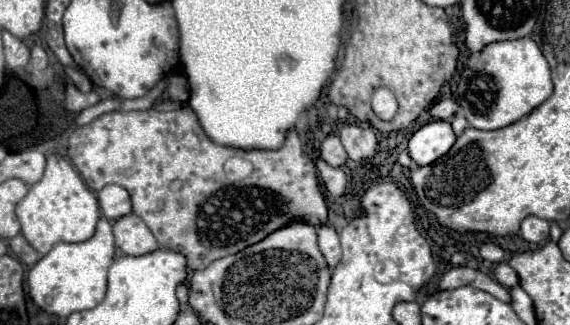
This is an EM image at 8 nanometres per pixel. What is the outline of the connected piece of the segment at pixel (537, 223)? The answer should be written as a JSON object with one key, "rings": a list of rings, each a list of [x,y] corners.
{"rings":[[[529,215],[521,221],[521,237],[525,241],[531,241],[531,243],[541,243],[549,237],[549,221],[541,219],[541,217],[535,217],[535,215]]]}

